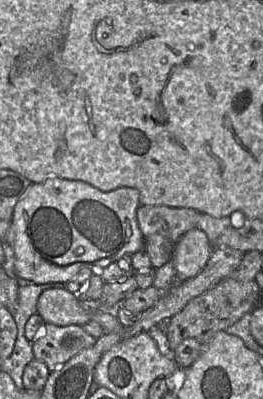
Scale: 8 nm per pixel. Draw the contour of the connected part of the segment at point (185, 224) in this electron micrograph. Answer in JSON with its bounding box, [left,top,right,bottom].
[137,205,200,268]

